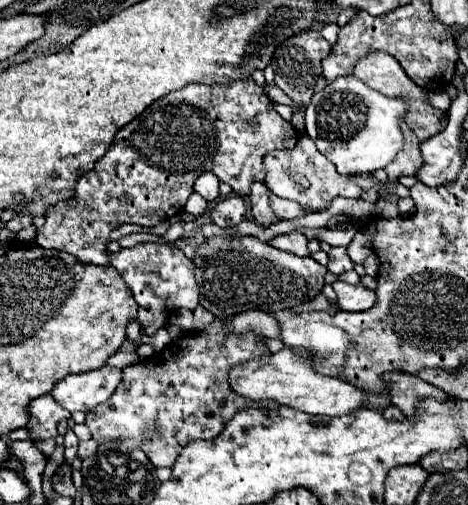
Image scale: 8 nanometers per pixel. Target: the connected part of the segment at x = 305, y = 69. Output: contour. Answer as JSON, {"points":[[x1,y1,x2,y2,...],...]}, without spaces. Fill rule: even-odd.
{"points":[[317,31,297,33,297,35,285,39,283,43,279,43,279,47,273,53,271,67,275,71,275,85,279,89,283,89,283,93,293,99,293,107,291,107,293,109,293,117,291,117,291,123,293,123,293,127,301,135,305,133,305,109,307,109,311,97,327,87,327,79,323,77,321,61,329,53,331,53,331,45]]}

